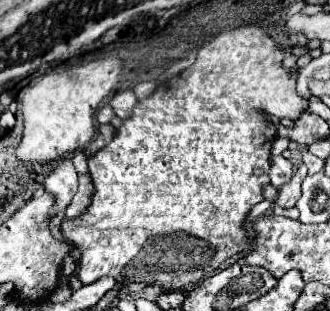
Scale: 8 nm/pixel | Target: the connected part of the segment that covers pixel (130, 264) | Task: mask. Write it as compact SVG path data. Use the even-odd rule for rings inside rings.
M240 26L234 30L226 30L226 32L218 34L214 40L210 40L206 46L200 48L198 58L190 68L186 68L178 76L162 82L160 88L156 88L156 92L152 96L148 96L146 100L140 100L134 106L132 116L128 116L124 120L124 124L116 130L114 140L108 146L104 146L100 152L96 152L94 156L88 158L88 170L90 170L90 178L94 184L94 194L92 194L90 206L80 216L76 216L72 220L62 220L62 226L60 226L62 236L66 240L74 242L82 252L80 272L78 272L82 284L92 284L102 276L112 276L116 282L140 282L140 284L152 284L152 286L156 284L156 286L162 286L164 290L188 292L202 278L212 276L224 260L228 260L236 254L242 254L250 248L250 238L246 236L244 220L246 220L250 208L264 200L262 190L270 184L270 178L268 178L270 148L276 138L276 126L270 122L269 118L276 116L276 118L294 118L296 120L308 106L308 100L298 96L296 82L290 78L288 70L282 66L282 60L284 60L284 48L274 38L270 38L264 28Z

